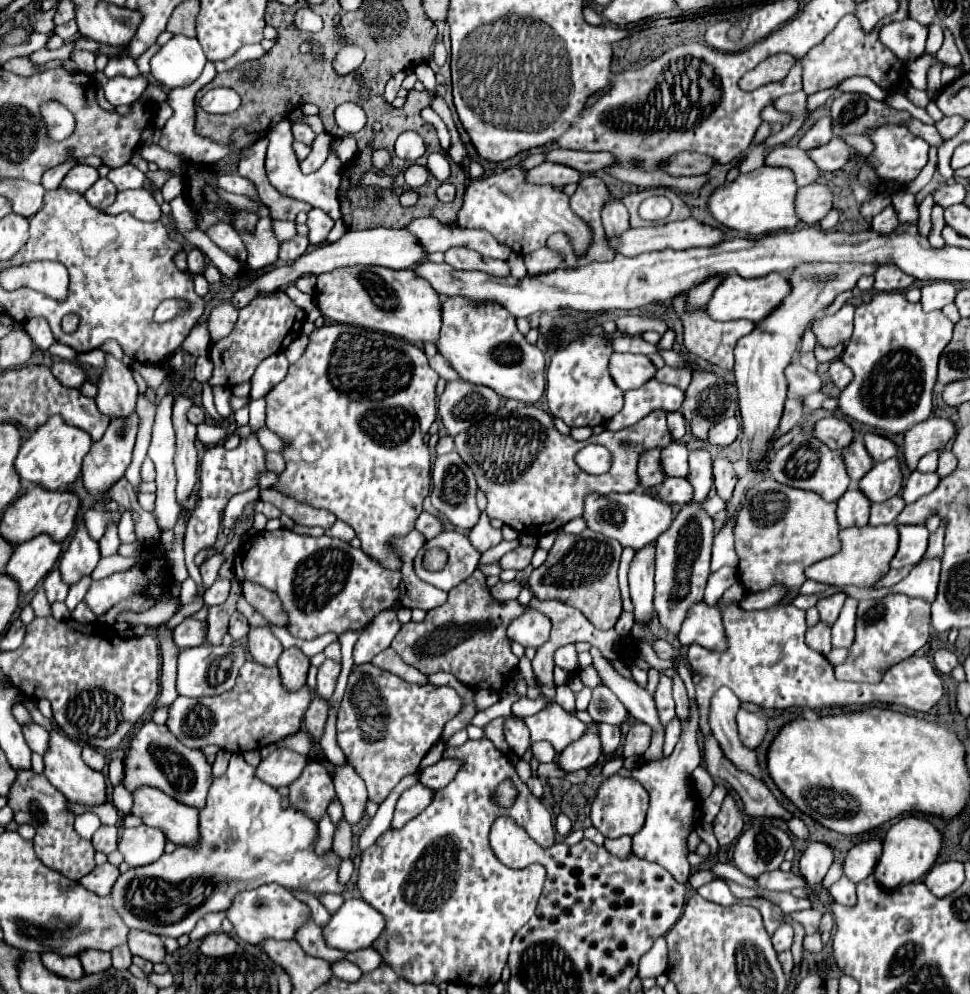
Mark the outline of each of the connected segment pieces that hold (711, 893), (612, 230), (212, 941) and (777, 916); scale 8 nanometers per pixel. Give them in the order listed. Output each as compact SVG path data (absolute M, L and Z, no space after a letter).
M717 878L717 880L713 880L713 882L705 884L705 886L701 886L697 892L699 892L705 900L711 900L711 902L721 904L721 906L743 904L743 902L739 902L739 900L737 900L737 896L733 896L733 894L731 894L731 890L729 890L727 882L725 882L725 880L721 880L721 878Z
M615 200L615 204L607 204L607 208L603 210L603 226L609 238L617 238L631 228L629 212L619 200Z
M219 932L219 934L207 936L207 938L201 942L199 948L201 948L201 952L203 952L205 956L227 956L227 954L231 954L231 952L237 950L237 942L235 942L233 936Z
M753 898L753 900L749 900L749 904L755 906L755 908L761 912L765 930L767 930L769 936L773 936L775 930L781 926L783 918L785 918L785 914L781 912L781 908L775 906L775 904L771 904L769 900L763 900L763 898Z

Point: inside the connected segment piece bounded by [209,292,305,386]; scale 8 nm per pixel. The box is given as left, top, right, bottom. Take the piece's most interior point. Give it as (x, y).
(263, 326)

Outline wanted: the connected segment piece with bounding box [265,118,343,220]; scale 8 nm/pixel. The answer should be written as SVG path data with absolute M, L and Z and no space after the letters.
M285 118L267 132L269 138L269 148L267 148L267 160L265 160L265 168L267 168L267 178L273 184L273 188L285 196L291 196L295 200L303 200L309 202L313 208L321 208L325 210L333 220L341 218L341 200L339 200L339 186L341 186L341 175L343 164L337 157L337 152L333 148L329 148L329 158L325 160L325 164L319 170L311 173L311 176L303 174L299 168L299 160L295 158L295 152L291 148L293 142L293 133L291 121Z

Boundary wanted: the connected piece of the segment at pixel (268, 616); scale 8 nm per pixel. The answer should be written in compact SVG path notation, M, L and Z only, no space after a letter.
M243 582L243 596L245 600L269 622L277 624L277 626L285 626L287 618L283 616L283 608L279 604L279 598L275 596L275 592L263 588L261 584L255 582Z

